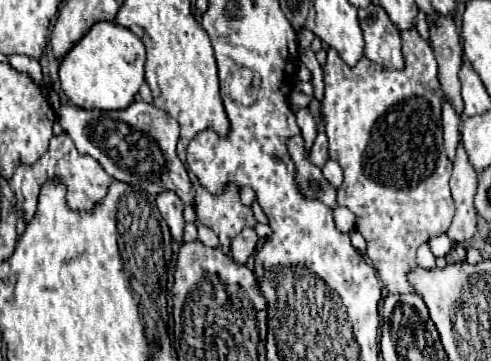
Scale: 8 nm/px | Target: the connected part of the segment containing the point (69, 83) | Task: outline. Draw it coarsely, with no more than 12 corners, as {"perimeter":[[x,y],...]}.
{"perimeter":[[97,21],[61,59],[73,105],[115,111],[143,83],[145,45]]}

